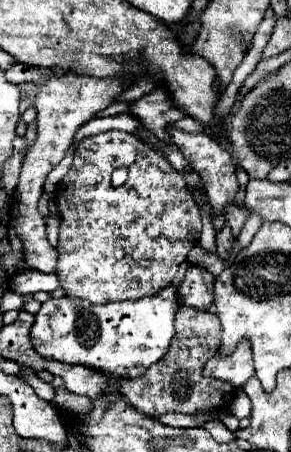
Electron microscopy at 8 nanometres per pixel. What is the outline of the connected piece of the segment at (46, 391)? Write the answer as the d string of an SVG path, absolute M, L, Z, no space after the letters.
M26 379L26 381L34 387L34 391L36 391L36 395L40 399L44 399L44 401L52 401L54 399L54 387L50 383L44 383L44 381L38 381L38 379Z

